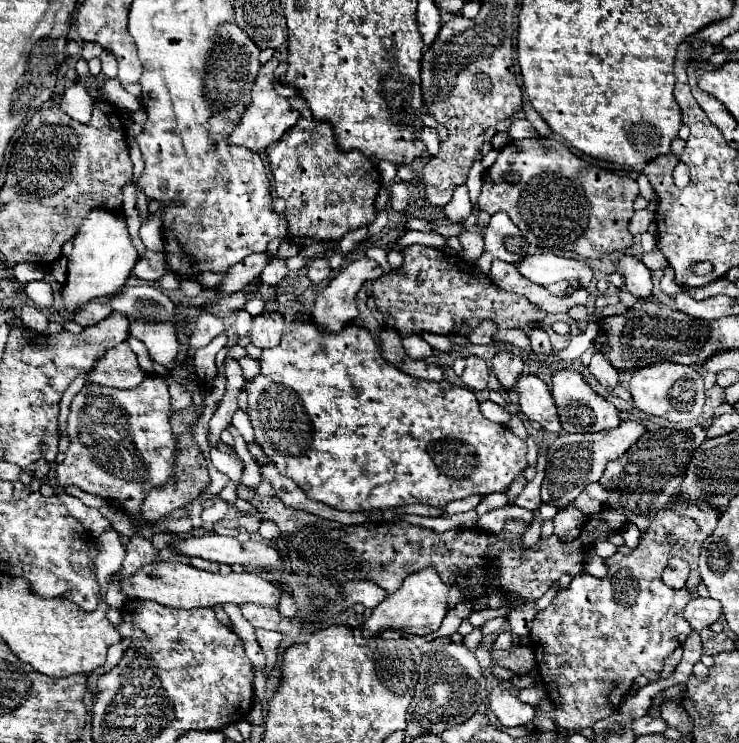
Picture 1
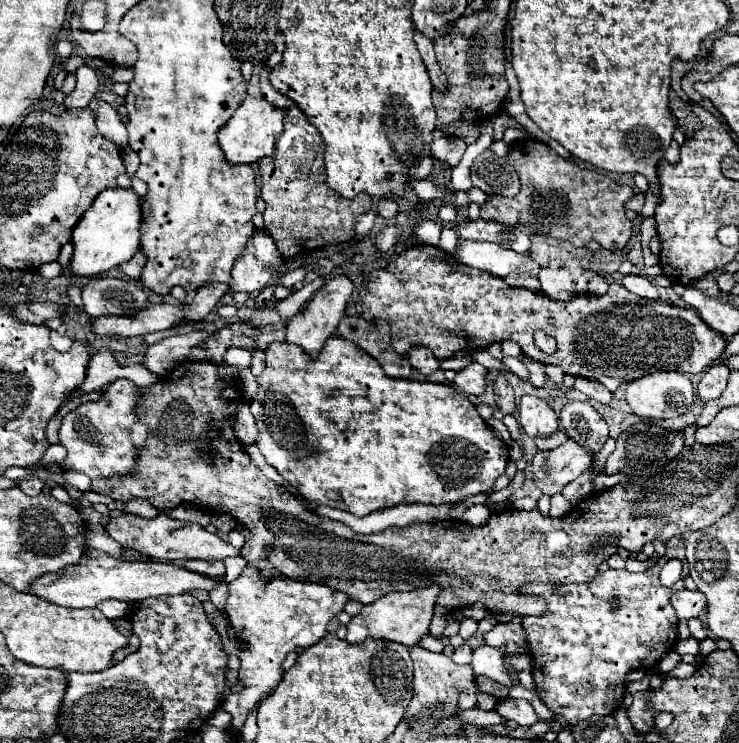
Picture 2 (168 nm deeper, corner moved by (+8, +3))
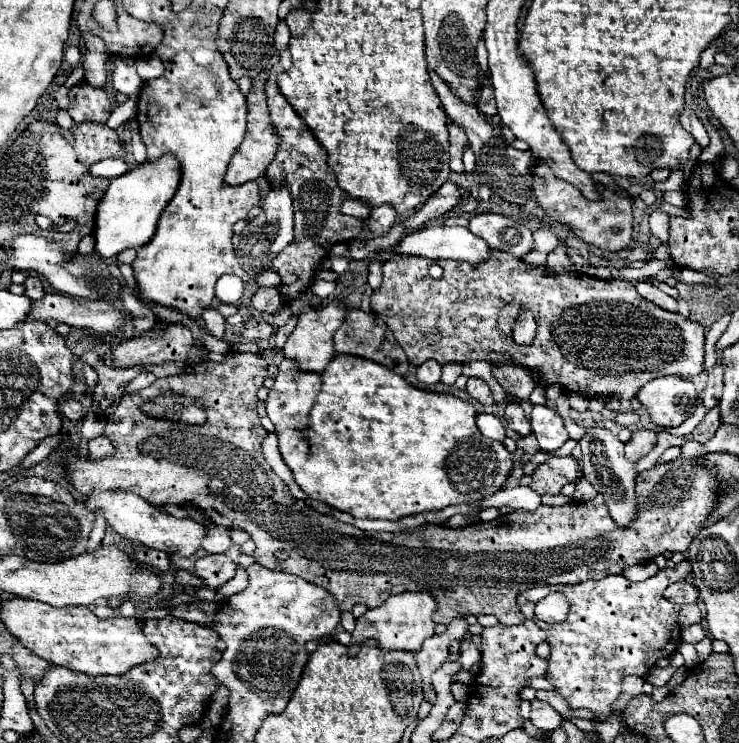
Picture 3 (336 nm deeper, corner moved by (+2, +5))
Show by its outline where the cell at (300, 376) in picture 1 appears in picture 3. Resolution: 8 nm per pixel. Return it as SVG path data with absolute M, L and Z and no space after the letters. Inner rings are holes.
M348 355L334 357L324 373L312 373L312 371L304 373L296 365L296 361L282 359L282 363L278 365L278 375L274 377L274 383L272 383L268 399L266 399L266 413L276 427L278 447L282 447L282 459L290 467L300 489L310 499L322 501L338 511L346 511L352 517L360 517L360 519L400 519L400 517L406 517L412 513L436 511L436 509L444 509L448 505L478 501L484 495L496 493L506 483L506 479L514 467L512 455L506 451L504 443L486 439L478 431L478 427L476 427L478 411L474 409L474 405L470 401L464 401L450 393L434 393L434 391L418 389L418 387L410 385L402 375L396 375L390 369L384 369L384 365L376 365L374 361L368 361L362 357L348 357Z

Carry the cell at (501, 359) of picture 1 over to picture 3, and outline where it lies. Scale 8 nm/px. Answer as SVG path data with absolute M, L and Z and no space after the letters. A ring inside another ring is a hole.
M508 403L504 417L506 417L506 425L510 429L514 429L518 435L528 435L532 431L530 421L526 419L524 409L520 407L520 403Z

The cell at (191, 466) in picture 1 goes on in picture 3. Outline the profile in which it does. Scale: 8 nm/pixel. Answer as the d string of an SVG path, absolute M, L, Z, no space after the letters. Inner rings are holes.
M228 353L226 355L226 361L222 363L212 363L212 361L202 361L202 363L194 363L192 365L192 371L190 373L180 373L180 375L172 375L172 377L162 377L158 381L154 381L150 387L142 389L140 393L126 393L120 401L120 405L116 407L116 411L112 415L106 417L106 429L104 429L104 435L114 443L116 447L116 453L112 457L106 457L102 461L82 461L80 457L74 457L72 453L68 455L66 459L66 465L70 469L70 483L82 493L82 495L88 495L92 491L130 491L130 493L136 493L140 497L144 497L146 501L150 501L152 505L164 505L164 503L172 503L172 505L182 505L182 503L196 503L200 509L206 511L206 515L212 519L212 523L216 525L222 525L222 527L240 527L244 531L250 533L252 541L256 543L256 553L254 553L254 559L256 563L264 565L264 567L276 567L276 551L284 551L288 555L286 561L282 561L278 567L288 571L288 573L294 573L294 575L300 575L302 579L314 583L314 585L320 585L322 589L326 589L328 593L332 593L338 601L338 609L340 611L350 611L356 603L364 603L366 607L378 607L382 605L390 595L396 595L400 591L428 591L434 595L434 599L438 601L438 619L436 623L444 623L448 625L452 619L456 617L468 617L468 615L478 615L478 613L490 613L490 615L496 615L500 619L500 623L504 625L516 625L516 623L522 623L524 621L524 615L520 613L518 605L516 605L516 597L520 591L524 589L530 589L530 587L536 587L536 585L574 585L574 583L580 583L580 581L588 581L588 579L602 579L606 575L620 575L626 567L630 565L638 565L642 561L648 561L648 559L654 559L666 551L680 551L684 553L690 545L690 541L696 537L696 533L708 523L708 517L712 513L712 509L716 509L716 501L720 501L720 481L716 481L716 477L712 477L712 473L708 473L708 469L704 469L704 455L698 455L696 459L690 457L690 459L684 459L684 457L678 457L674 461L668 461L668 463L660 463L644 473L640 473L640 477L636 479L636 499L638 503L642 503L642 507L636 511L636 521L632 521L630 529L620 529L610 513L608 513L608 507L606 507L606 501L602 499L602 495L594 497L592 501L584 501L584 503L568 503L568 505L562 505L562 507L550 507L550 505L540 505L536 511L514 511L514 513L508 513L508 515L502 515L502 521L496 523L496 521L488 521L488 523L474 523L474 525L468 525L468 527L462 527L462 529L452 529L452 527L446 527L446 525L434 525L434 523L426 523L422 529L416 529L416 531L408 531L408 533L376 533L376 531L362 531L362 529L356 529L354 525L348 525L348 523L340 523L336 521L334 517L330 515L322 515L314 509L310 509L304 501L300 499L294 499L288 485L270 469L270 465L266 463L264 455L262 455L262 449L260 449L260 441L264 439L266 435L266 429L260 425L260 417L258 417L258 399L256 399L256 391L264 385L264 379L266 379L266 359L260 357L260 355L252 355L252 353ZM166 391L170 393L180 393L180 395L188 395L188 397L194 397L196 401L200 401L208 413L208 419L206 423L200 427L196 425L188 425L188 423L182 423L182 421L172 421L172 419L154 419L150 415L146 415L140 405L144 401L152 401L154 397L158 395L164 395Z

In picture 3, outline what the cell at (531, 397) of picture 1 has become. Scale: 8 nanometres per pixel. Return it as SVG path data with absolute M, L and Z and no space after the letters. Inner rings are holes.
M532 405L530 423L540 443L540 449L546 453L560 449L568 441L568 431L564 427L564 421L552 407Z

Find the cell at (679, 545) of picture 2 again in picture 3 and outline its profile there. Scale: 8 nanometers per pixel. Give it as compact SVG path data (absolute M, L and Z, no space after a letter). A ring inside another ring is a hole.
M680 561L674 569L666 567L660 569L654 577L632 583L624 575L608 575L600 581L582 581L576 585L538 585L534 589L526 589L518 595L518 607L524 613L524 617L533 620L540 629L546 631L546 641L550 645L550 657L548 657L548 671L546 679L554 685L554 691L560 693L572 709L588 709L594 713L594 723L604 723L612 715L612 703L622 693L622 681L628 675L646 677L650 669L656 665L658 659L670 657L680 647L680 627L676 627L676 617L680 607L666 601L662 595L664 589L676 581L684 581L690 575L690 561ZM560 591L566 595L570 603L568 617L562 623L544 623L534 613L534 605L538 599L544 599L548 593Z

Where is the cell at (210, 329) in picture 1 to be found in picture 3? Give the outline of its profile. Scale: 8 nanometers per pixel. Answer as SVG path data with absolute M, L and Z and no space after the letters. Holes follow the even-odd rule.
M142 371L132 383L128 383L126 385L126 393L136 393L136 391L140 391L140 389L144 389L144 387L148 387L148 385L152 385L156 381L156 375L154 373L148 373L148 371Z

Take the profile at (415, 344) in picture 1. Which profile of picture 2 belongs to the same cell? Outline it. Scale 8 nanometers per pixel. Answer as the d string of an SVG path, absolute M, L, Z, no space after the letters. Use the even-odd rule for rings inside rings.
M414 347L414 351L408 355L408 361L422 375L430 375L430 373L440 369L438 361L434 359L434 355L430 355L430 351L426 351L426 347L420 347L420 349Z

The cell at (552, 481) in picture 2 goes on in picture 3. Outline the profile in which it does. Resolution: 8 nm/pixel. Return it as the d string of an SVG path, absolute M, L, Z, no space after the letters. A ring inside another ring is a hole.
M572 455L568 457L550 457L546 463L538 465L532 473L530 487L540 495L558 495L566 483L578 481L580 463Z

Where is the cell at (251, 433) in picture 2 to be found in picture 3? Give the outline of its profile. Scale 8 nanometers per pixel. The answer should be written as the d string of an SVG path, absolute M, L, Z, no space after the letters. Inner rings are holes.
M266 433L266 437L264 437L264 441L262 441L262 455L264 455L264 459L270 463L270 467L274 469L274 473L290 487L290 493L292 493L292 497L296 497L296 499L306 499L308 495L296 485L296 481L294 481L294 477L292 477L292 473L290 473L290 469L286 467L286 463L282 461L282 457L280 457L280 451L278 451L278 441L276 441L276 433Z

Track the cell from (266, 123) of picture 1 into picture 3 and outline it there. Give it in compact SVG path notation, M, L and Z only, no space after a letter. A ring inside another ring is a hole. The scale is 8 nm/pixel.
M260 73L254 79L254 85L250 89L250 93L246 95L248 101L248 125L246 125L246 135L244 141L240 145L240 149L236 149L236 153L232 155L232 161L228 165L226 171L226 183L228 185L242 185L246 181L254 181L260 175L264 175L268 163L276 157L276 149L280 145L280 135L276 133L270 117L268 117L268 105L266 105L266 95L264 95L264 83L266 83L266 75Z

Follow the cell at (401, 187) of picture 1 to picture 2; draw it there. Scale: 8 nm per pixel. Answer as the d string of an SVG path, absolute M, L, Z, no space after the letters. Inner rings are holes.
M380 199L378 205L376 205L376 213L384 219L392 219L396 213L398 213L398 205L392 201L392 199Z

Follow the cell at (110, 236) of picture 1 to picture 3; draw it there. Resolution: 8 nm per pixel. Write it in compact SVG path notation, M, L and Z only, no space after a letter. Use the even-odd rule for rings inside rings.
M164 155L154 163L142 163L136 169L128 171L110 181L110 187L104 193L104 199L98 201L94 241L96 255L102 261L108 261L122 253L124 249L138 249L152 241L156 235L158 219L168 205L170 197L176 193L180 181L180 165L172 155Z

